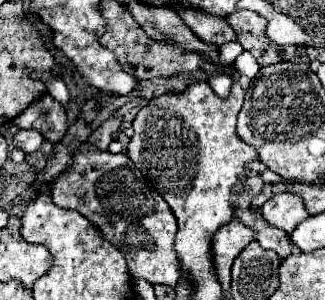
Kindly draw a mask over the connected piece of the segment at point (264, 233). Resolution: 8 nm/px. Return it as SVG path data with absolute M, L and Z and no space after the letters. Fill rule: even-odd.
M236 210L236 218L258 232L256 240L258 240L258 244L262 248L278 252L280 258L286 258L286 256L292 254L292 244L290 244L290 238L288 238L288 234L284 230L272 228L266 220L256 218L252 210Z

